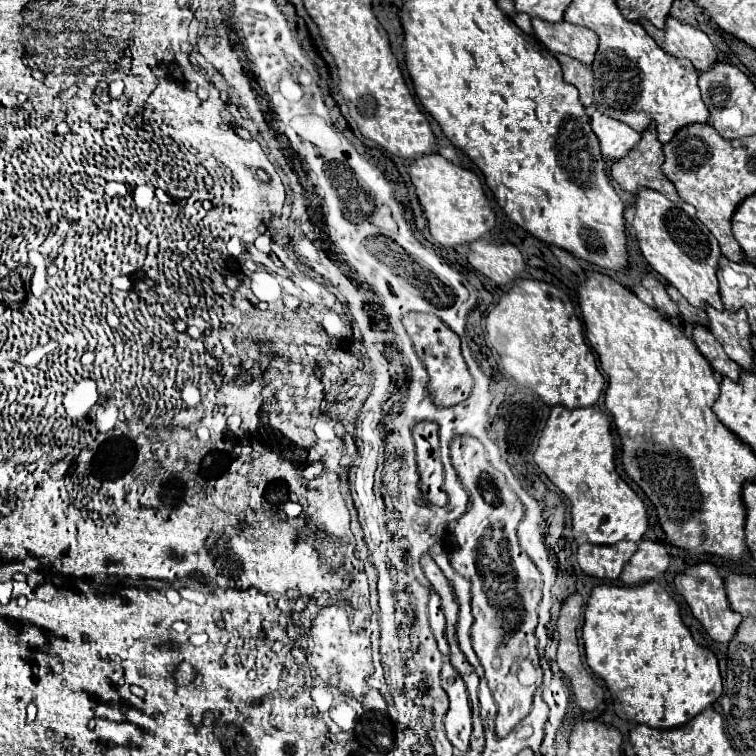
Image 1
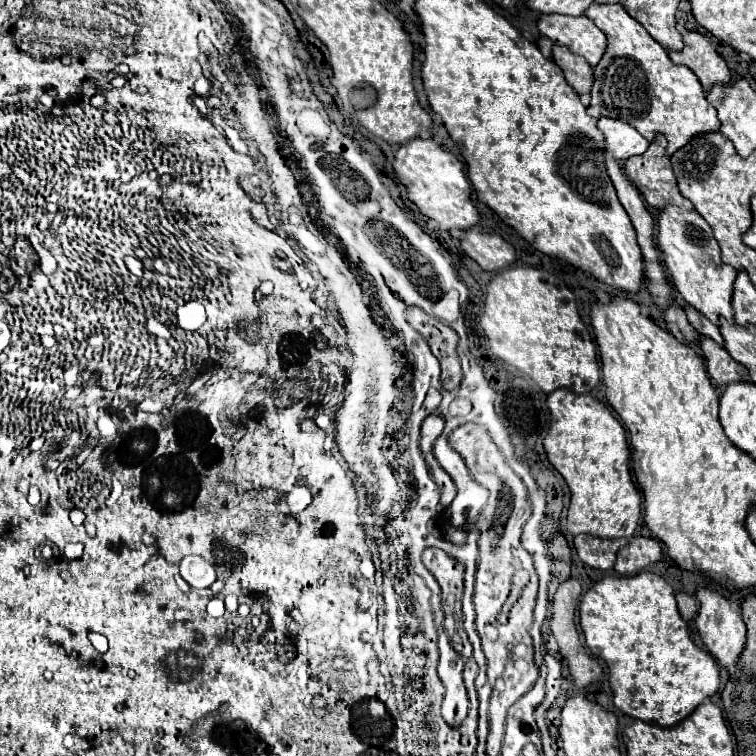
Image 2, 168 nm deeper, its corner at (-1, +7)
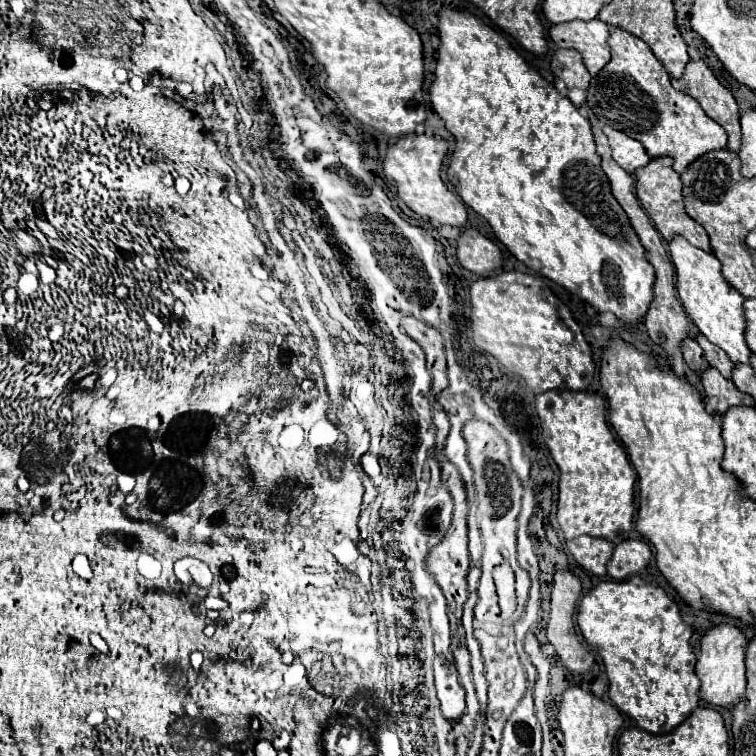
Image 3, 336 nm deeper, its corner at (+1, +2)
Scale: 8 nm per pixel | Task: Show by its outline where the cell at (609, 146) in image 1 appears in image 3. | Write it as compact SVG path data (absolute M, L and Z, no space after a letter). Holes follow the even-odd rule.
M604 127L604 133L610 141L610 149L612 149L612 157L614 161L628 173L634 173L634 169L646 165L650 161L644 145L632 137L628 137L622 131L616 131L612 127Z

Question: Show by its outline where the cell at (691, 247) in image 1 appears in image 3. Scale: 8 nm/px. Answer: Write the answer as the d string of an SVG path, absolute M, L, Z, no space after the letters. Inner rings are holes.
M674 235L674 239L668 243L668 251L676 269L676 291L690 319L696 323L700 333L704 333L710 343L718 345L722 351L728 353L732 363L736 361L746 363L752 351L744 341L744 325L746 325L742 313L744 297L724 279L720 271L720 261L712 253L706 253L690 245L682 235Z

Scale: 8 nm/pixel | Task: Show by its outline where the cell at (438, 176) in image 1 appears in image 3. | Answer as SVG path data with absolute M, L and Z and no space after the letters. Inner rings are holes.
M410 135L398 139L386 153L384 159L384 175L390 185L396 187L398 197L420 217L430 219L432 225L452 225L464 227L466 225L466 205L458 197L458 193L450 191L440 177L442 163L446 157L446 141L428 137L428 135Z

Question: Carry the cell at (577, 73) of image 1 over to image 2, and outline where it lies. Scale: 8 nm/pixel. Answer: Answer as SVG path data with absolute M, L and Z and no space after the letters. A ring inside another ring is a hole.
M554 46L552 56L554 56L554 62L562 68L564 78L568 80L568 84L570 84L578 94L582 94L582 92L588 94L590 88L592 88L592 82L594 82L590 64L588 64L582 56L574 54L574 52L572 52L570 48L566 48L566 46Z

